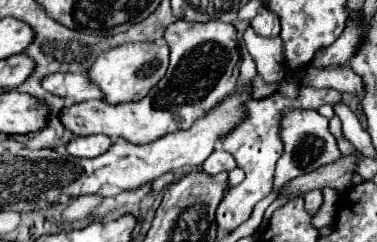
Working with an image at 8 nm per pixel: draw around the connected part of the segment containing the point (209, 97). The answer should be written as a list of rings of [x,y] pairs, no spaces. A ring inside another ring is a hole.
[[[178,20],[166,28],[164,38],[170,46],[170,66],[166,76],[150,90],[146,98],[116,106],[98,100],[74,104],[64,108],[60,114],[66,130],[74,136],[106,134],[110,138],[122,136],[130,142],[146,144],[164,134],[188,130],[194,120],[202,118],[214,104],[234,92],[242,56],[238,50],[238,32],[232,24],[224,24],[220,20],[206,24]]]

